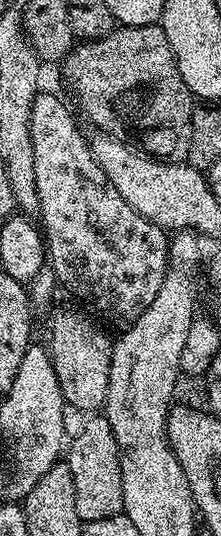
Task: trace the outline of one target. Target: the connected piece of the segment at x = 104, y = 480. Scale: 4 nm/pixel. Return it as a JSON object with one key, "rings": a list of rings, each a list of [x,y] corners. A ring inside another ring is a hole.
{"rings":[[[92,414],[80,428],[80,433],[66,448],[66,463],[70,466],[70,474],[74,474],[74,502],[78,505],[81,520],[101,520],[121,515],[124,511],[122,498],[122,466],[120,465],[120,447],[114,438],[114,430],[110,430],[110,422],[102,414]]]}

